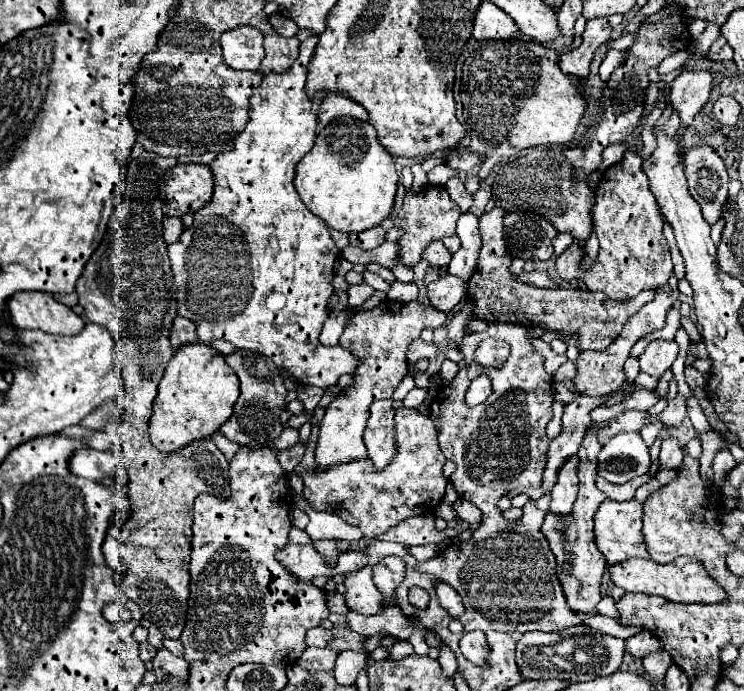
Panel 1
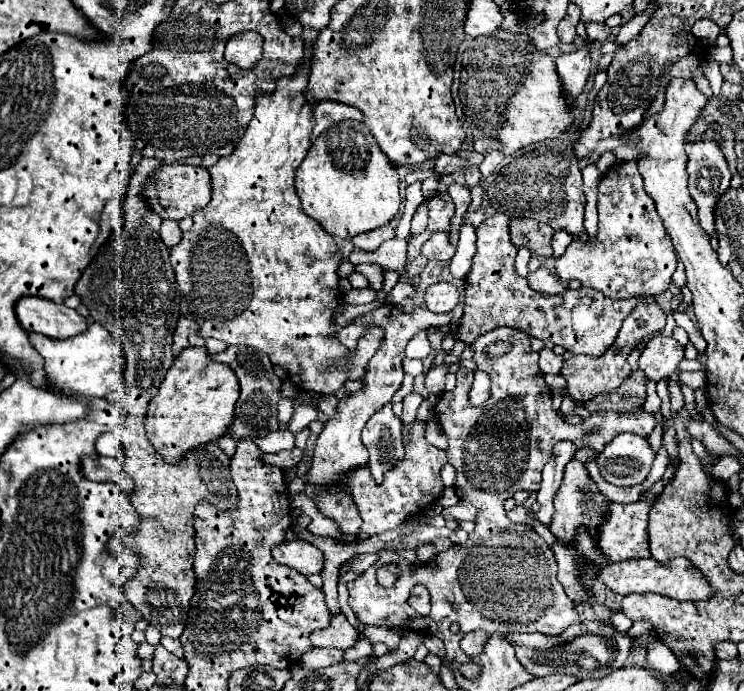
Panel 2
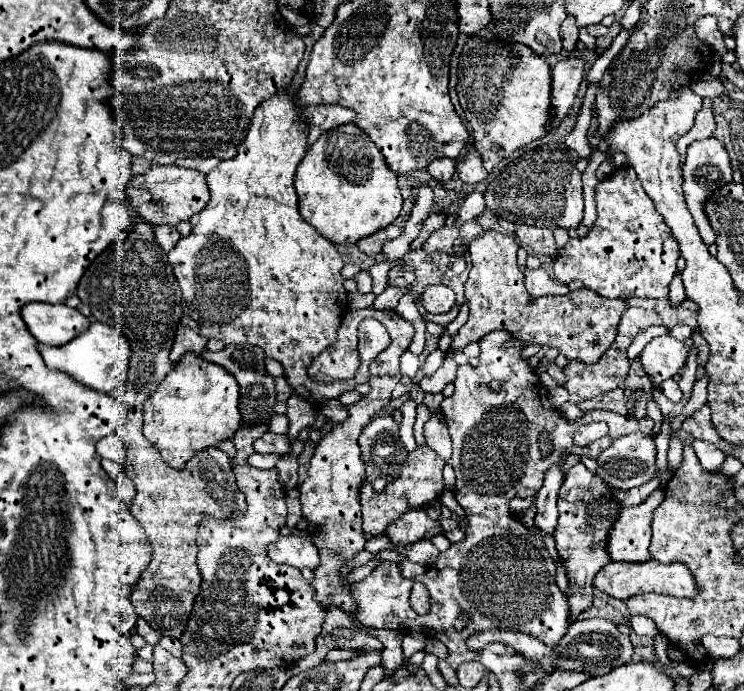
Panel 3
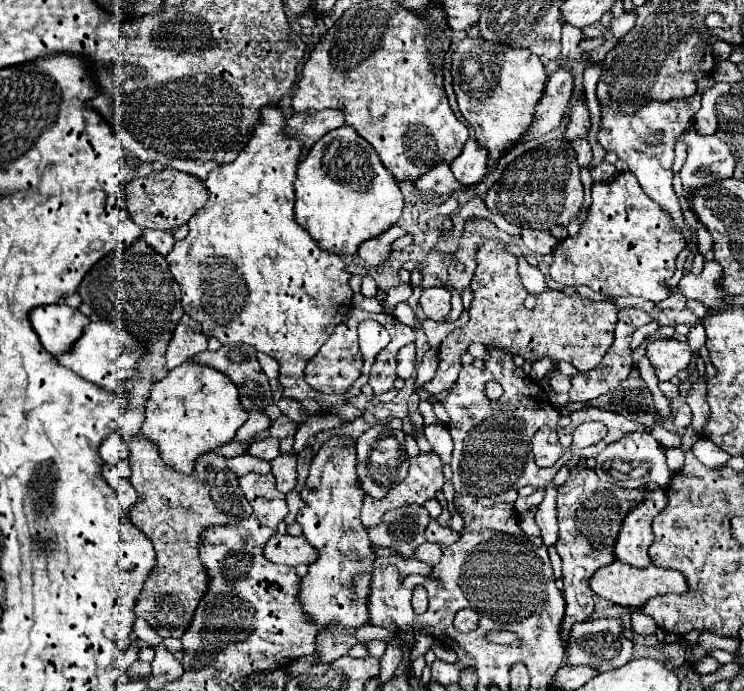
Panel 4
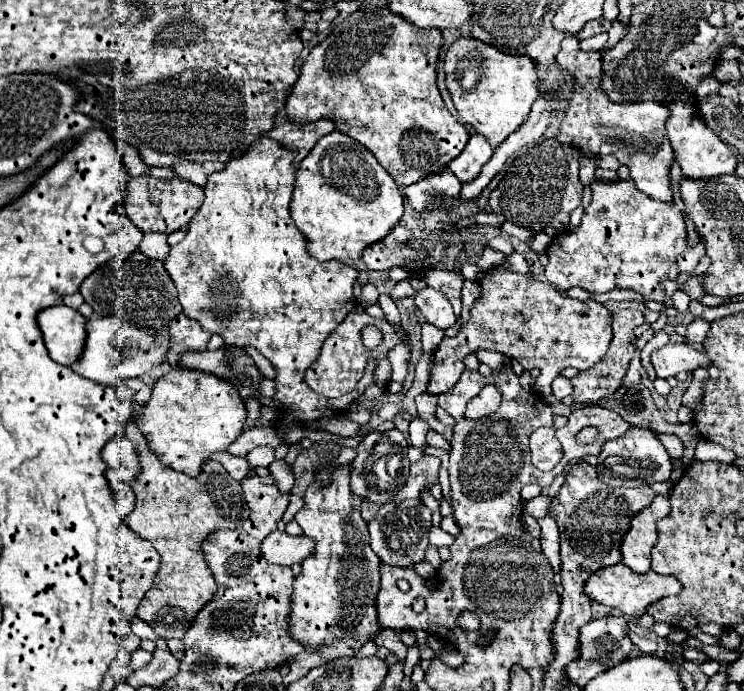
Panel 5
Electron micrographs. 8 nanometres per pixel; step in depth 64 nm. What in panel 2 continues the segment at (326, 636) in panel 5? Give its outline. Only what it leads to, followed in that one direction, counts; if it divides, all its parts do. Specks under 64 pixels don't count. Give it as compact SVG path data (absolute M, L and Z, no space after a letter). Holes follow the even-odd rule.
M384 304L382 308L374 310L374 312L368 312L368 314L362 314L358 318L354 318L354 322L346 328L342 328L338 332L338 340L346 346L346 348L356 348L356 342L360 338L360 334L364 334L364 330L368 326L380 326L384 332L386 332L386 338L380 346L380 350L376 352L376 356L368 362L368 372L364 376L364 390L352 394L350 398L346 400L340 400L338 404L338 410L336 410L336 416L330 418L322 430L322 434L318 436L318 442L316 442L316 450L314 450L314 456L312 456L312 466L306 474L306 486L312 484L316 488L320 488L320 494L312 496L312 502L316 504L318 512L324 514L326 518L334 520L336 526L338 526L338 534L340 534L340 540L346 542L346 544L356 544L360 542L360 526L362 526L362 518L358 514L358 508L352 500L352 496L340 488L340 480L344 480L344 476L356 468L362 468L368 464L368 452L360 440L360 432L362 428L366 426L366 422L370 420L370 416L374 412L378 412L384 404L388 404L394 396L394 392L400 388L402 384L402 376L404 376L404 370L402 370L402 360L404 360L404 348L408 344L408 340L418 334L422 328L428 330L430 326L436 326L436 328L442 328L442 326L448 326L452 322L452 314L434 314L434 312L428 312L428 310L420 310L416 308L414 314L406 314L402 312L398 306L390 306L390 304Z

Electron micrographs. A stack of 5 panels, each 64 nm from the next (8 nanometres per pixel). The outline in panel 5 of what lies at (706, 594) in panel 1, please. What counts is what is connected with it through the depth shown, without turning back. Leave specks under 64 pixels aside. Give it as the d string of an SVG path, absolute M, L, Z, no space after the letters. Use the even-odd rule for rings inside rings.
M616 564L616 566L606 566L600 568L598 572L594 572L586 584L584 584L584 594L598 604L616 608L628 616L640 618L646 614L646 608L650 604L654 604L660 598L672 596L680 592L680 582L674 576L660 576L656 572L648 572L648 574L636 574L634 570L630 570L626 564Z

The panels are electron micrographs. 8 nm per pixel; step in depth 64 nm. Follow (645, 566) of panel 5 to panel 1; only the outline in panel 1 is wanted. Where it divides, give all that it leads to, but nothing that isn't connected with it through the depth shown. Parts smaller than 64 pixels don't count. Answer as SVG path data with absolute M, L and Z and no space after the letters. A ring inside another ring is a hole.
M604 500L594 514L594 534L596 534L596 546L606 556L608 564L618 564L628 558L648 558L644 534L642 534L642 502L628 500L628 502L612 502Z

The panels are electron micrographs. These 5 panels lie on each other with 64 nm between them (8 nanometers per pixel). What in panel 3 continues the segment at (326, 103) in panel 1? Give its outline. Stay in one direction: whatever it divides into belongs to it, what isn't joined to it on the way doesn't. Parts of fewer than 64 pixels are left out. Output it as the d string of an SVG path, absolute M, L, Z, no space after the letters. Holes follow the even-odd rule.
M308 106L308 108L304 108L300 118L308 126L308 144L312 146L320 138L320 134L324 134L340 124L352 122L354 114L356 112L352 112L350 108L344 108L344 106Z

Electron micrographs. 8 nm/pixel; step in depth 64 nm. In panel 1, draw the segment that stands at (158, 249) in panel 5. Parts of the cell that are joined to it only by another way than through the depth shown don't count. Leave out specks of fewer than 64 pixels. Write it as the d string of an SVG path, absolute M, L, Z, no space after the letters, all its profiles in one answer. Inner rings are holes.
M164 218L164 234L162 236L164 236L166 244L178 242L182 232L184 232L184 226L182 226L180 218Z

